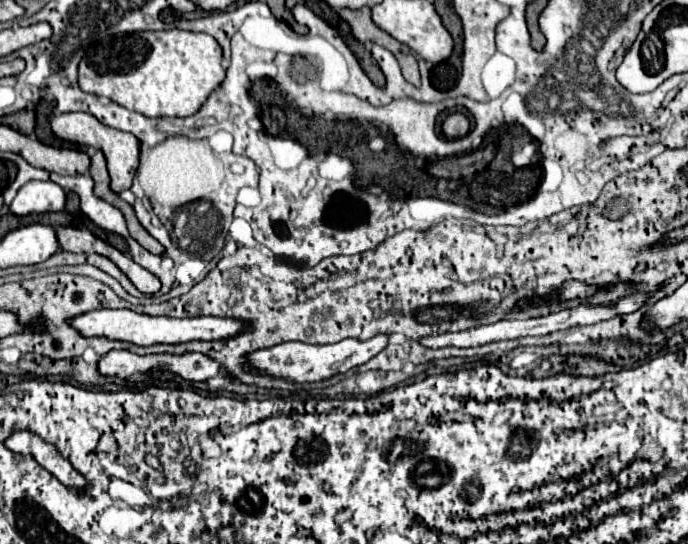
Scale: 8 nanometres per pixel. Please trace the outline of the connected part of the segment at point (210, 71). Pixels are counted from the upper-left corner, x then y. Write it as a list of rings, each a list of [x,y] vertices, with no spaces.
[[[172,28],[162,32],[120,34],[104,42],[98,42],[86,50],[78,66],[78,86],[82,88],[82,92],[106,96],[112,102],[150,118],[166,118],[166,116],[182,118],[198,112],[208,94],[222,84],[224,68],[220,66],[220,62],[222,62],[222,48],[212,36],[204,32],[186,32]]]

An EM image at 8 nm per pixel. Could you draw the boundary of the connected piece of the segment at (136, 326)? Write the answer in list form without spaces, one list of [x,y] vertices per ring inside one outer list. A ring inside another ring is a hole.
[[[92,310],[78,316],[68,318],[68,324],[84,338],[108,338],[108,340],[120,340],[130,342],[136,346],[152,346],[152,344],[166,344],[166,342],[186,342],[194,338],[210,340],[226,336],[234,330],[238,330],[238,324],[232,320],[222,318],[188,318],[188,320],[176,320],[166,316],[146,316],[136,314],[132,310]]]

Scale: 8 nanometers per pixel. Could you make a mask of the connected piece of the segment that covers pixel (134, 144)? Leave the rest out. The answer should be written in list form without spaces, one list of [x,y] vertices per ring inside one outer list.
[[[86,112],[58,114],[58,116],[52,118],[50,126],[52,126],[52,132],[58,138],[62,138],[62,140],[76,142],[80,146],[92,146],[92,148],[104,152],[106,162],[108,162],[110,180],[112,180],[110,188],[114,192],[122,192],[122,190],[132,186],[132,178],[134,178],[136,168],[138,168],[138,146],[140,146],[140,142],[136,140],[134,134],[128,134],[128,132],[122,132],[122,130],[116,130],[116,128],[110,128],[110,126],[104,126],[92,114],[86,114]]]

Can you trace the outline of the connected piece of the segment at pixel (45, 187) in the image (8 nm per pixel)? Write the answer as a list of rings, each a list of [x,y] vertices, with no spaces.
[[[32,180],[18,190],[16,198],[10,204],[10,210],[16,216],[58,212],[64,208],[64,202],[66,202],[66,194],[58,184]]]

